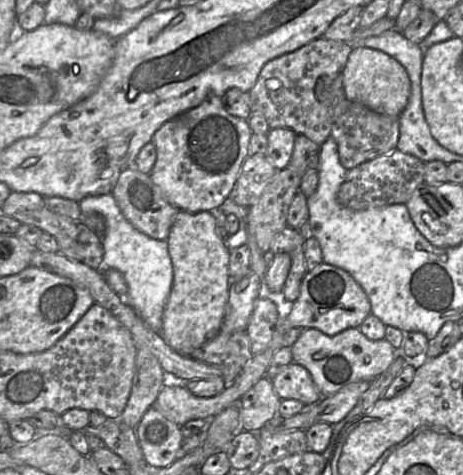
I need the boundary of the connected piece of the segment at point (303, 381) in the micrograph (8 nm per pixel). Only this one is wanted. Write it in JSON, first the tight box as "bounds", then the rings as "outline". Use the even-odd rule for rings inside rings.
{"bounds":[271,362,322,406],"outline":[[[295,362],[281,369],[271,383],[281,400],[294,399],[312,406],[322,397],[308,370]]]}

